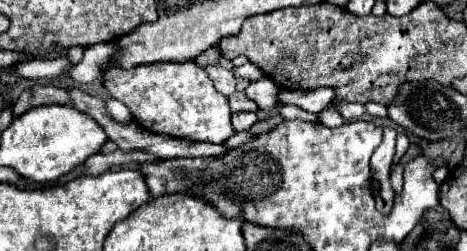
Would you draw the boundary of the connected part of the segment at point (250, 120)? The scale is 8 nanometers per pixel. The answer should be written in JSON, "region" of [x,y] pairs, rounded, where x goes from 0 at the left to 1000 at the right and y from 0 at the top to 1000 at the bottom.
{"region":[[[505,442],[505,450],[497,450],[497,506],[501,506],[505,522],[531,514],[531,506],[544,498],[548,482],[552,482],[552,474],[548,474],[544,450],[527,450],[527,442]]]}

